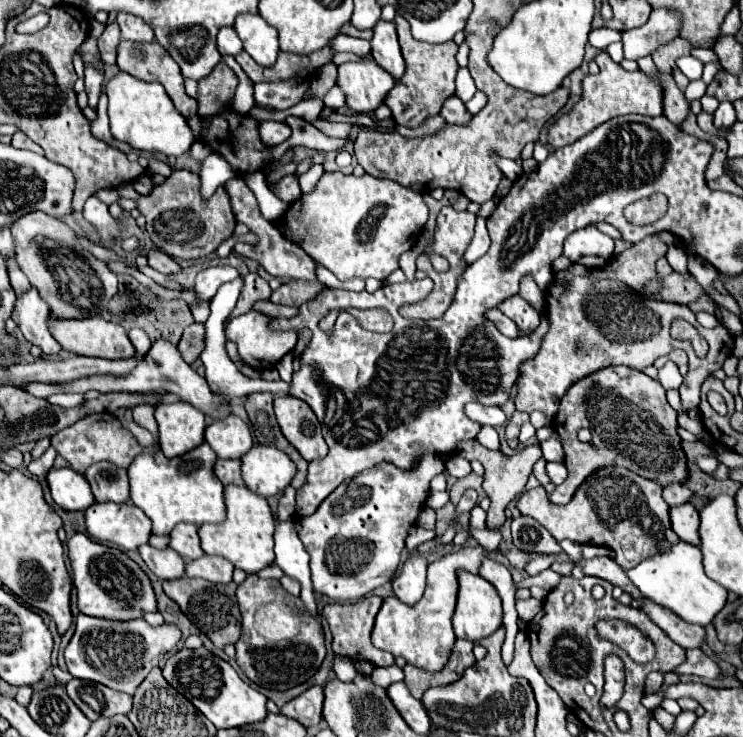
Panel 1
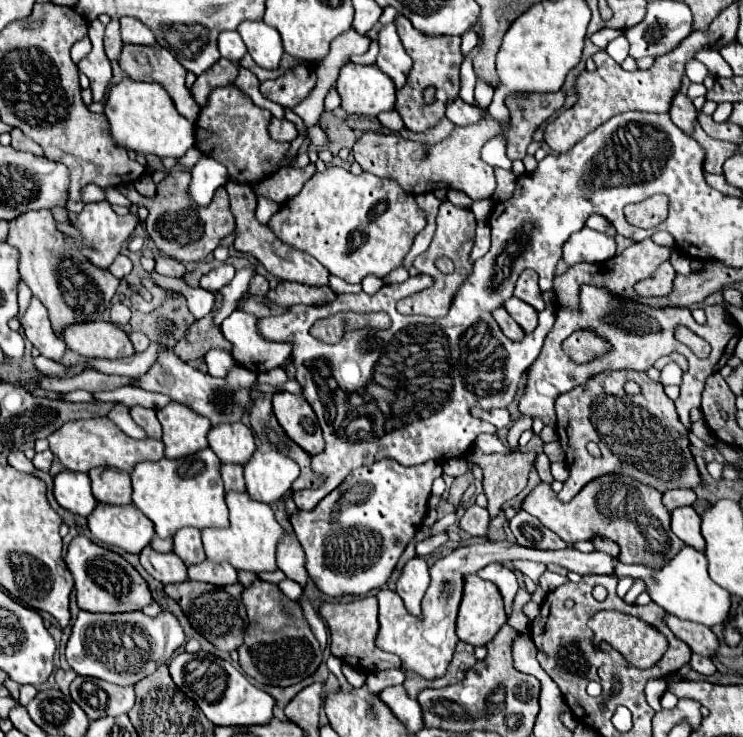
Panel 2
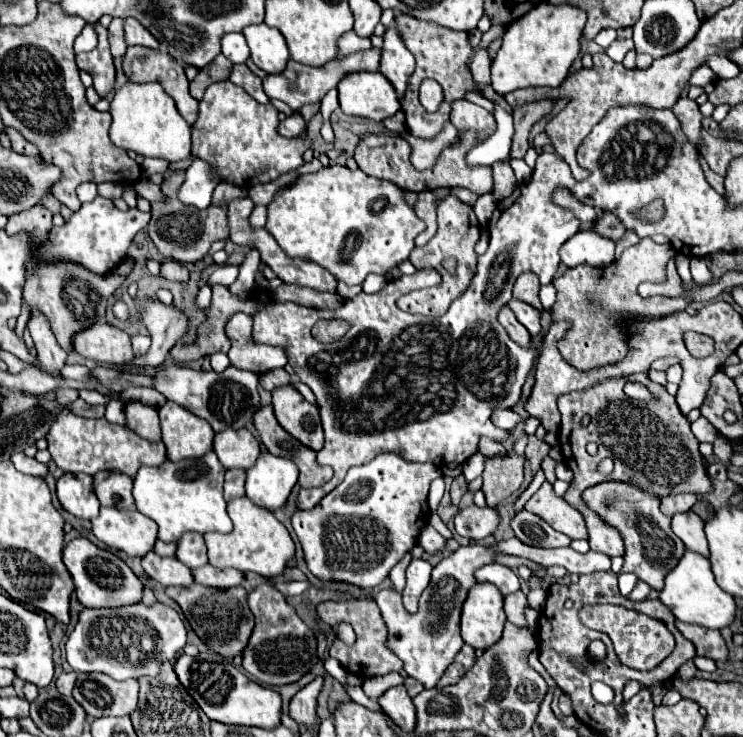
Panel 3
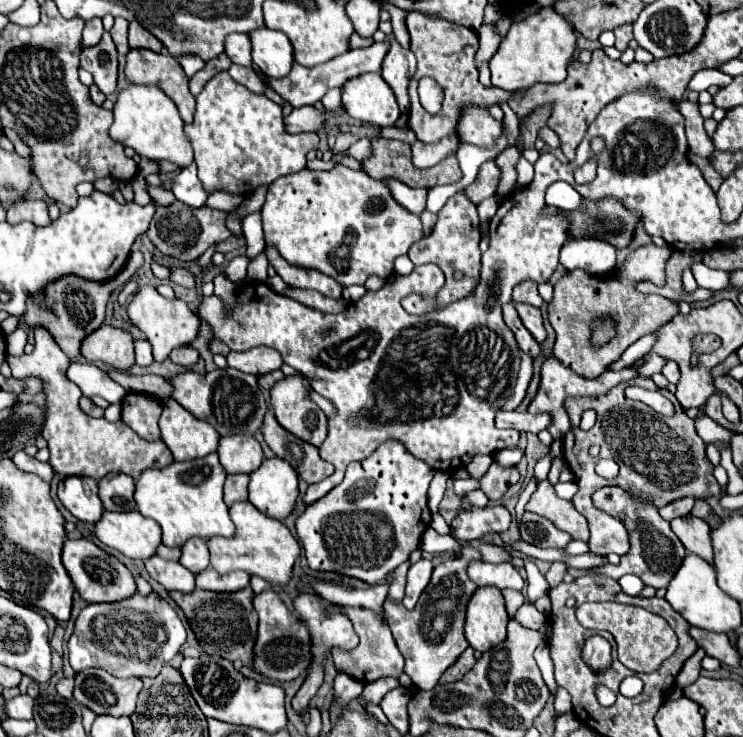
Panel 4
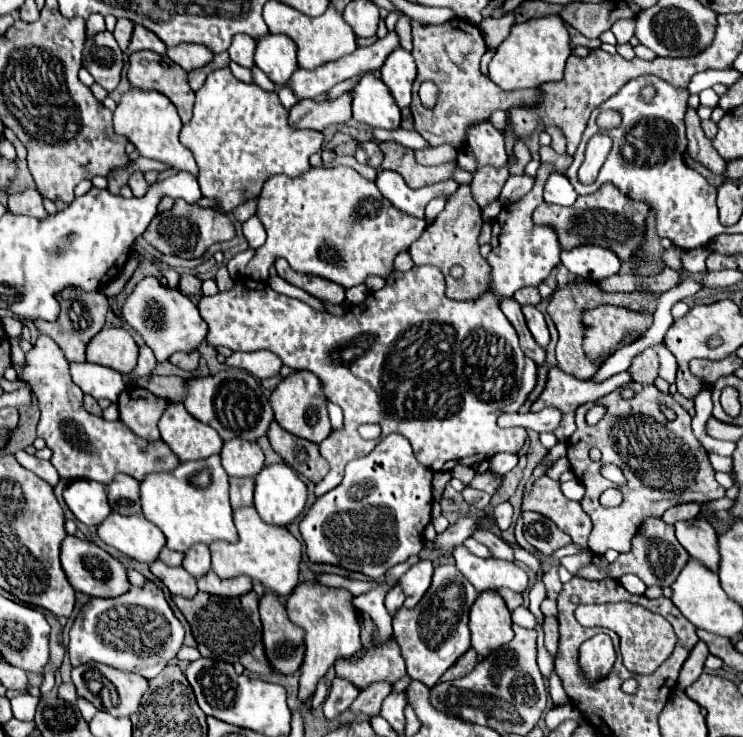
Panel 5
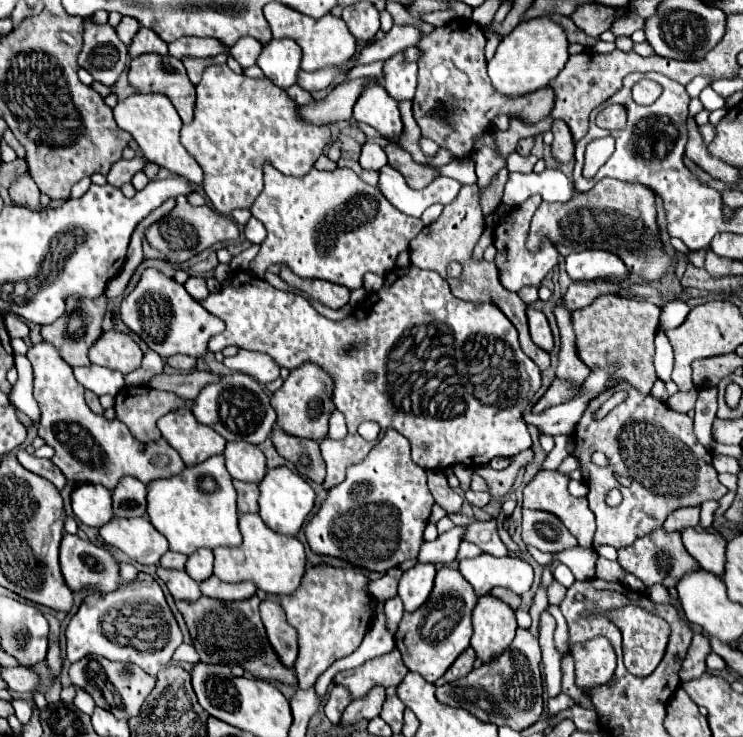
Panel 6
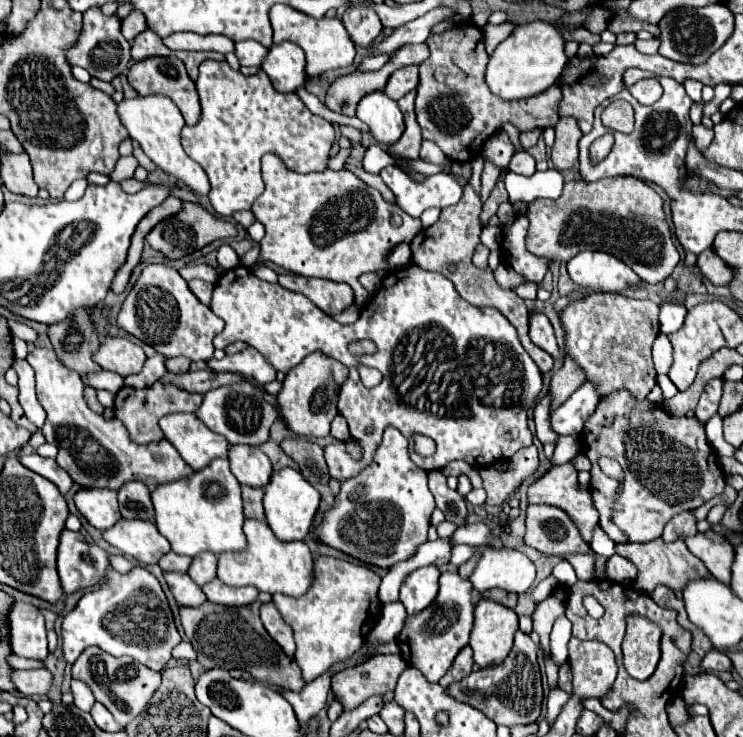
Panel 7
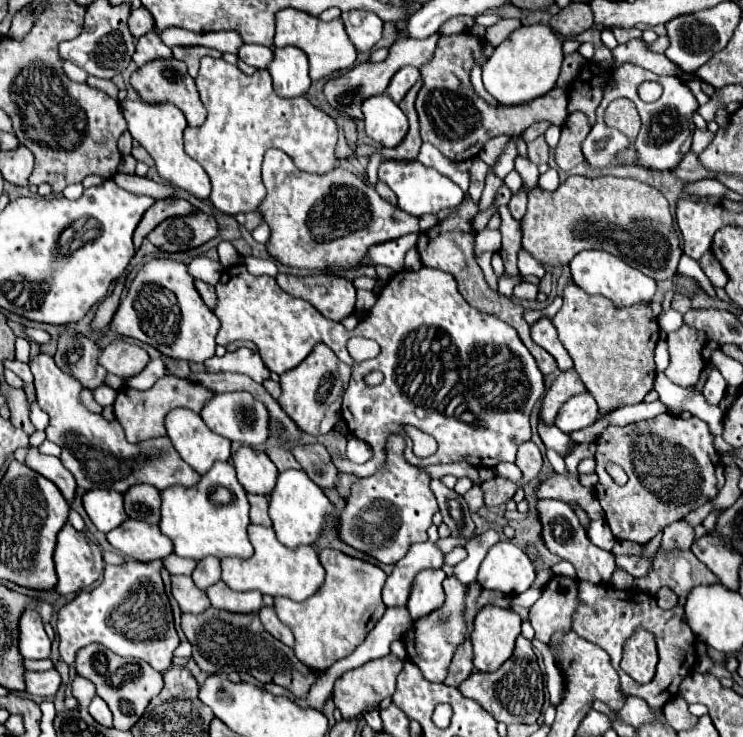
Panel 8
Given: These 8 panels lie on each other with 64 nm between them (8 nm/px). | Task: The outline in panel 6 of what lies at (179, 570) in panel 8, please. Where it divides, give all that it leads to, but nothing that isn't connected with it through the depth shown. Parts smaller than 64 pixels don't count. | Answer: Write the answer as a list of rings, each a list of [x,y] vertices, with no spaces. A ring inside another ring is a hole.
[[[166,552],[162,558],[160,558],[160,566],[164,566],[164,568],[178,568],[178,570],[182,570],[184,568],[184,564],[186,564],[186,556],[182,556],[182,554],[174,554],[174,552]]]

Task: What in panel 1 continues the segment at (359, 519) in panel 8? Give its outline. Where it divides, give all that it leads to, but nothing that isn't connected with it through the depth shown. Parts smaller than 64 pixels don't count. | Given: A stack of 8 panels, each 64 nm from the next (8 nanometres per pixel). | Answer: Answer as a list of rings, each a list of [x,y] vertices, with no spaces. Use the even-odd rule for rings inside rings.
[[[426,456],[412,470],[400,470],[390,462],[382,462],[342,482],[314,514],[306,518],[294,516],[292,522],[310,554],[314,590],[332,600],[358,600],[390,582],[408,530],[416,524],[430,494],[430,480],[442,472],[444,460],[440,456]]]

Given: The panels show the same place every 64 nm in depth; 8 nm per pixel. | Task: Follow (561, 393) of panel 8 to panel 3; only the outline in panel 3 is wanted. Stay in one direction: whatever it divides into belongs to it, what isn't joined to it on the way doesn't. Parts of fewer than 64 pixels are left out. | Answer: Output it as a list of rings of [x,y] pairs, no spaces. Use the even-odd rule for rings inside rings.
[[[642,238],[636,246],[624,250],[622,258],[610,264],[606,270],[592,266],[576,266],[566,270],[564,276],[552,284],[558,292],[554,302],[554,322],[568,322],[570,330],[558,340],[562,358],[578,370],[594,370],[606,364],[614,364],[626,356],[628,348],[628,322],[638,318],[666,318],[688,306],[688,300],[652,296],[642,298],[636,291],[643,281],[663,282],[666,264],[676,254],[671,244],[656,244],[650,238]]]

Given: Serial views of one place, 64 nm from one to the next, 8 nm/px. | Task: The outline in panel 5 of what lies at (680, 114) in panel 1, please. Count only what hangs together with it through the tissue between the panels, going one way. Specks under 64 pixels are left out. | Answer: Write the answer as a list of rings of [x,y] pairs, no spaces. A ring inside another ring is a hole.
[[[688,108],[688,112],[686,112],[686,132],[688,132],[688,154],[696,162],[700,162],[708,170],[712,170],[714,174],[724,176],[726,162],[718,156],[718,152],[712,148],[712,142],[704,136],[696,110],[692,110],[692,108]]]

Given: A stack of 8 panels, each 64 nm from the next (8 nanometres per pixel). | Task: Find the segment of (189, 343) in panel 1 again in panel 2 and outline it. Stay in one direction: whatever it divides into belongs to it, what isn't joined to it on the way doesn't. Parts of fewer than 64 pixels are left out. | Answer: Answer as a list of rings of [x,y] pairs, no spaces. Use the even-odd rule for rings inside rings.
[[[214,292],[212,312],[208,316],[204,316],[202,320],[194,322],[190,326],[186,338],[182,338],[174,346],[174,354],[178,358],[182,358],[182,360],[196,360],[196,358],[206,356],[206,350],[212,350],[212,348],[220,348],[231,352],[232,344],[223,336],[220,327],[214,324],[218,302],[222,302],[220,300],[220,292]]]

